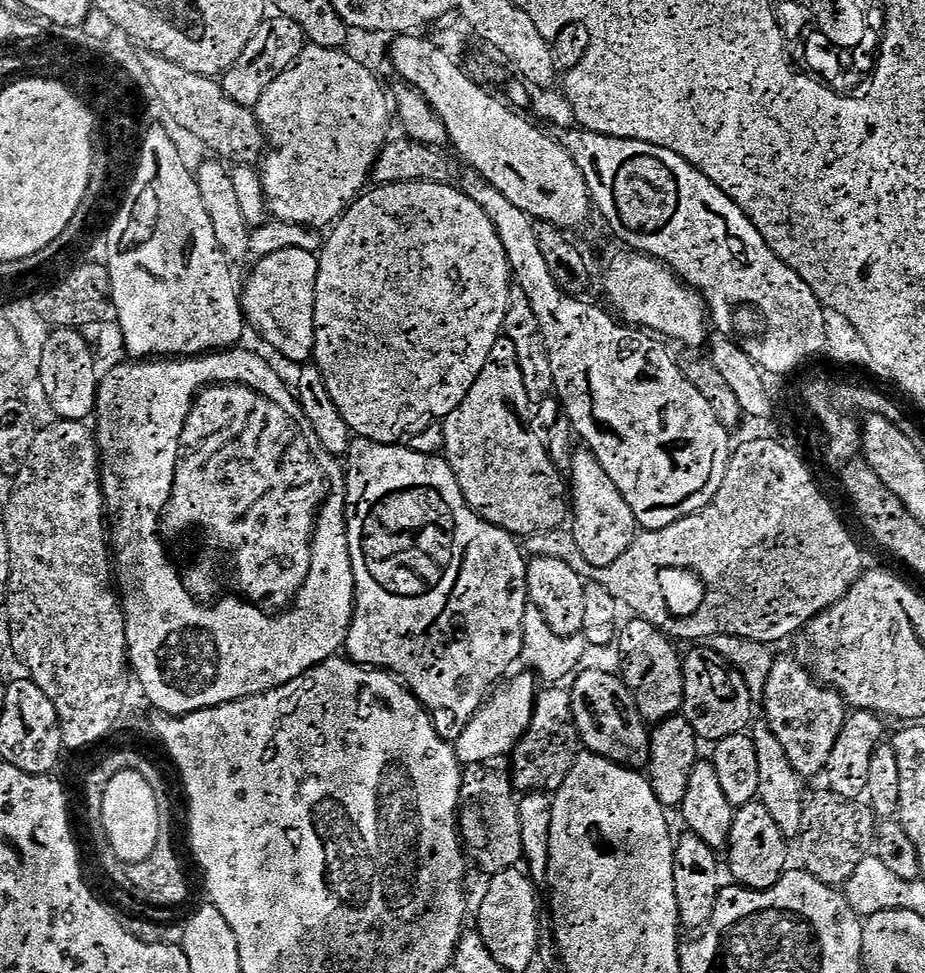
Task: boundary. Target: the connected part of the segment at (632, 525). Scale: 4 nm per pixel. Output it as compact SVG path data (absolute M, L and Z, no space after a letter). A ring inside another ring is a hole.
M590 450L573 451L570 473L570 529L582 550L586 562L594 567L608 567L636 541L638 525L634 510L630 510L630 502L614 486L610 474L598 462L598 458Z

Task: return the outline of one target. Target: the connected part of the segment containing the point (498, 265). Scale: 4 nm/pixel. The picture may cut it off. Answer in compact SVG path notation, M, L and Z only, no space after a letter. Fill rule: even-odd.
M382 184L361 194L347 212L331 225L318 259L320 269L314 302L314 362L326 382L326 390L330 390L330 398L334 398L334 406L338 406L342 418L346 418L348 427L357 437L379 444L399 445L405 438L423 431L424 428L443 422L464 401L478 374L482 374L490 358L490 350L494 350L494 342L503 333L506 310L512 297L512 267L508 265L508 255L502 246L502 238L498 238L498 230L494 222L490 222L486 210L482 210L478 202L474 202L459 187L451 184Z

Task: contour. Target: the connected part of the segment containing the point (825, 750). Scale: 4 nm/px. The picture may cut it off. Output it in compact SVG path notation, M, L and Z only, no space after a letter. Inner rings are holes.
M777 659L762 690L765 692L764 712L768 715L766 723L785 747L794 770L803 778L816 776L819 772L821 775L827 769L844 721L850 715L844 697L808 672L803 672L792 660Z

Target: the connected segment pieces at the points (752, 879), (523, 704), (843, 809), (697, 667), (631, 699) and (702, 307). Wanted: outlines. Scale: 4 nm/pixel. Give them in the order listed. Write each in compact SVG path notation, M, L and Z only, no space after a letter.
M753 802L739 805L732 818L732 834L726 849L726 864L731 879L733 876L737 885L746 888L763 890L774 887L789 867L788 846L789 841L764 804Z
M517 671L511 678L505 679L489 695L482 707L474 714L474 718L470 718L466 730L462 730L462 734L455 740L456 756L461 765L487 765L489 762L496 762L492 760L498 759L499 756L507 757L526 734L536 709L538 680L531 671L523 671Z
M831 798L832 800L820 800L816 805L811 805L810 811L803 819L802 841L804 840L804 864L803 867L814 878L818 878L823 884L829 884L831 888L839 889L847 884L850 878L854 878L854 870L873 851L877 837L878 817L864 805L864 802L845 800L843 798Z
M692 646L683 657L684 706L682 714L690 722L701 741L719 742L749 731L753 723L753 689L744 680L744 675L729 664L726 657L710 646Z
M584 670L571 681L570 691L581 745L593 756L613 760L633 770L643 769L648 762L650 728L640 714L636 697L623 679L616 674Z
M624 250L621 256L613 258L608 268L608 300L613 304L615 315L625 325L639 326L669 341L681 340L692 348L709 339L710 332L704 329L706 305L703 295L689 288L661 260L643 252Z

